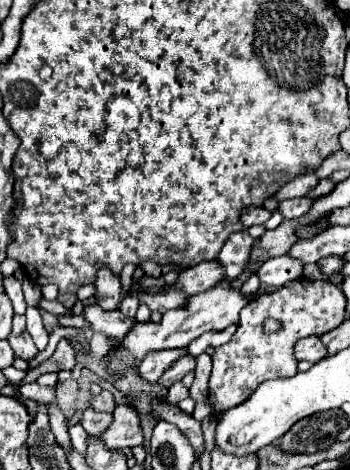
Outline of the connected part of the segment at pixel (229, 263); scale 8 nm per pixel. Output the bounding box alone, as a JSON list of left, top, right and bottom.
[217,232,255,280]

